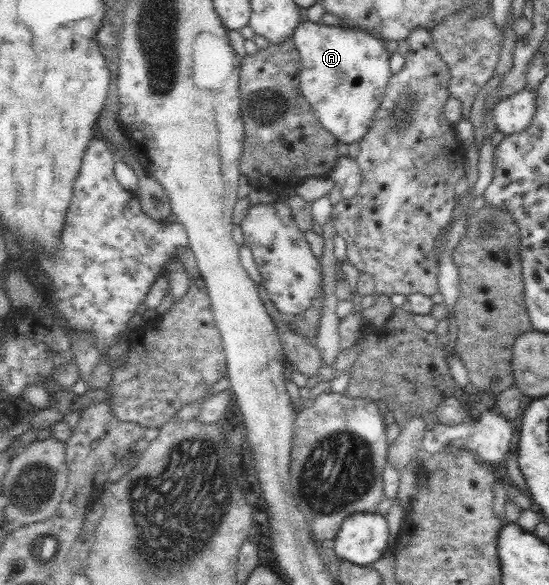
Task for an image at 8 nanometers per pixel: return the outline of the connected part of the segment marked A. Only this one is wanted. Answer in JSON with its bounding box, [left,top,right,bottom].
[292,21,393,145]

